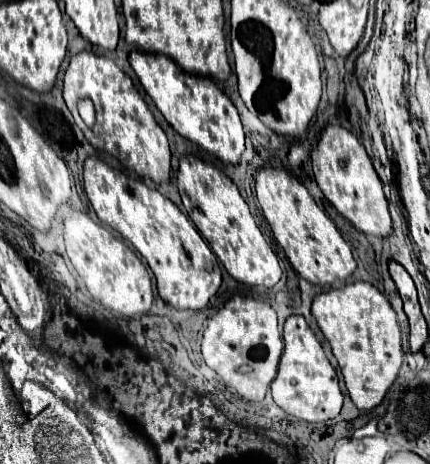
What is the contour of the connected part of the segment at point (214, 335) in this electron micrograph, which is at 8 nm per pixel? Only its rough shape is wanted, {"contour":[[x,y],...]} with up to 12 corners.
{"contour":[[232,297],[203,358],[251,402],[277,376],[283,336],[269,302]]}

